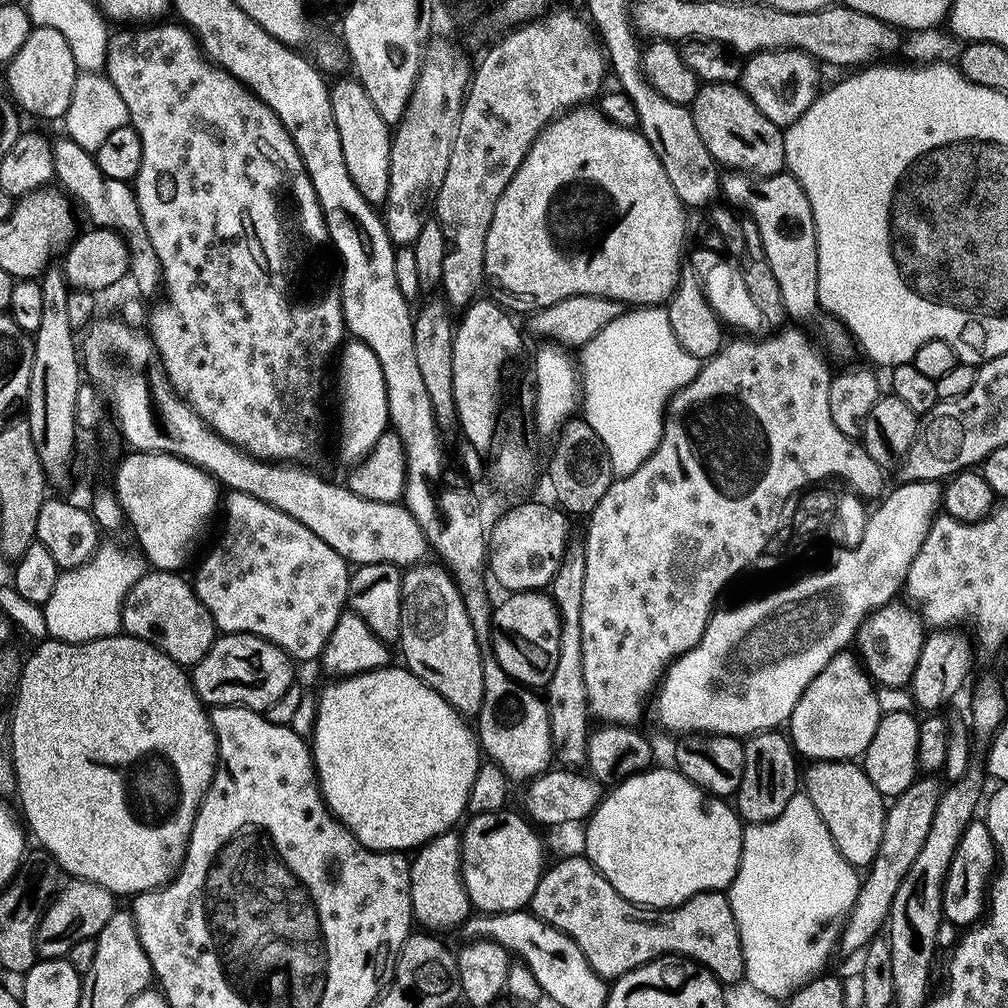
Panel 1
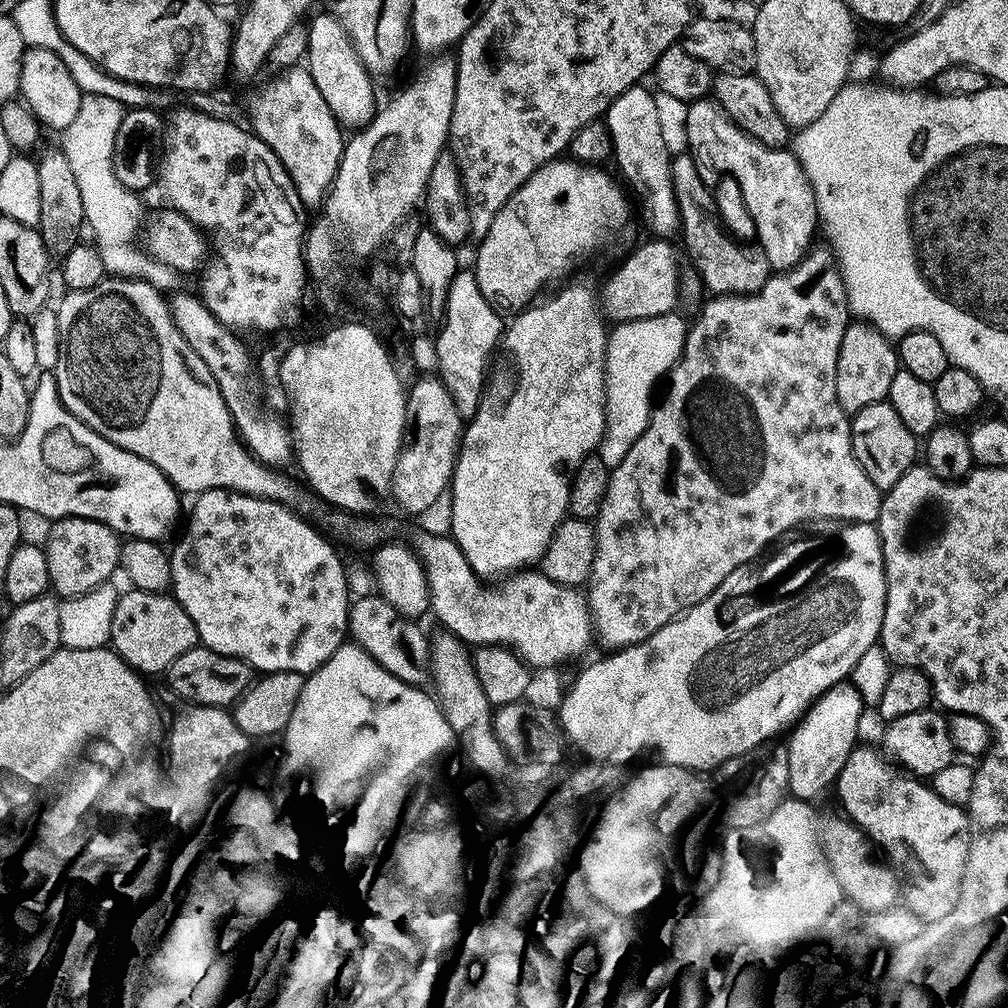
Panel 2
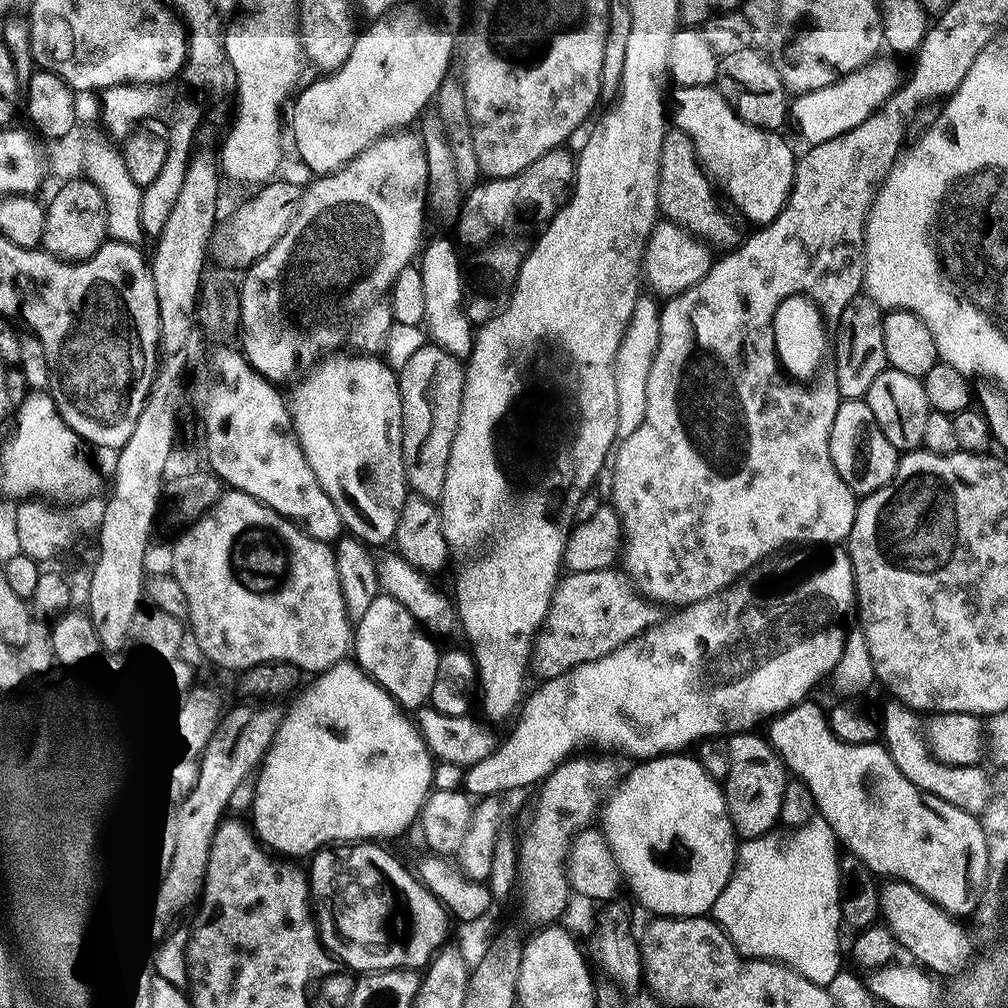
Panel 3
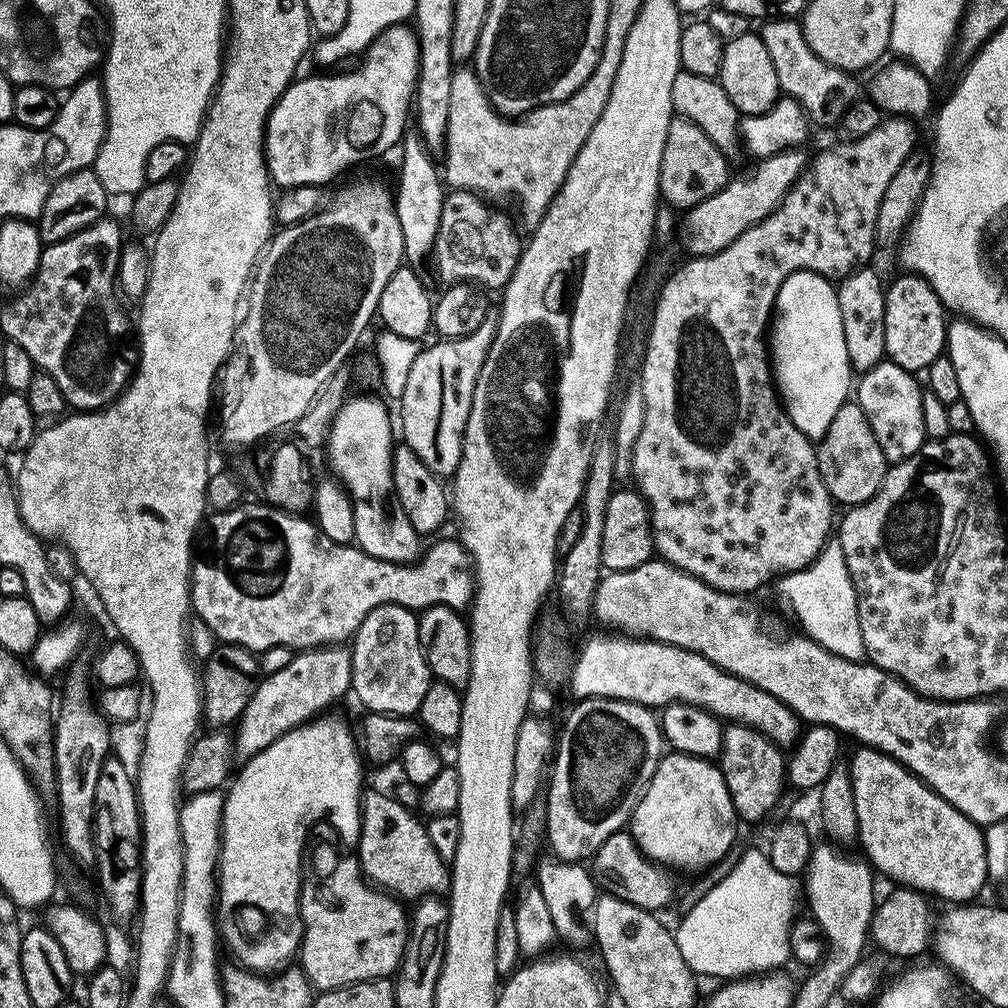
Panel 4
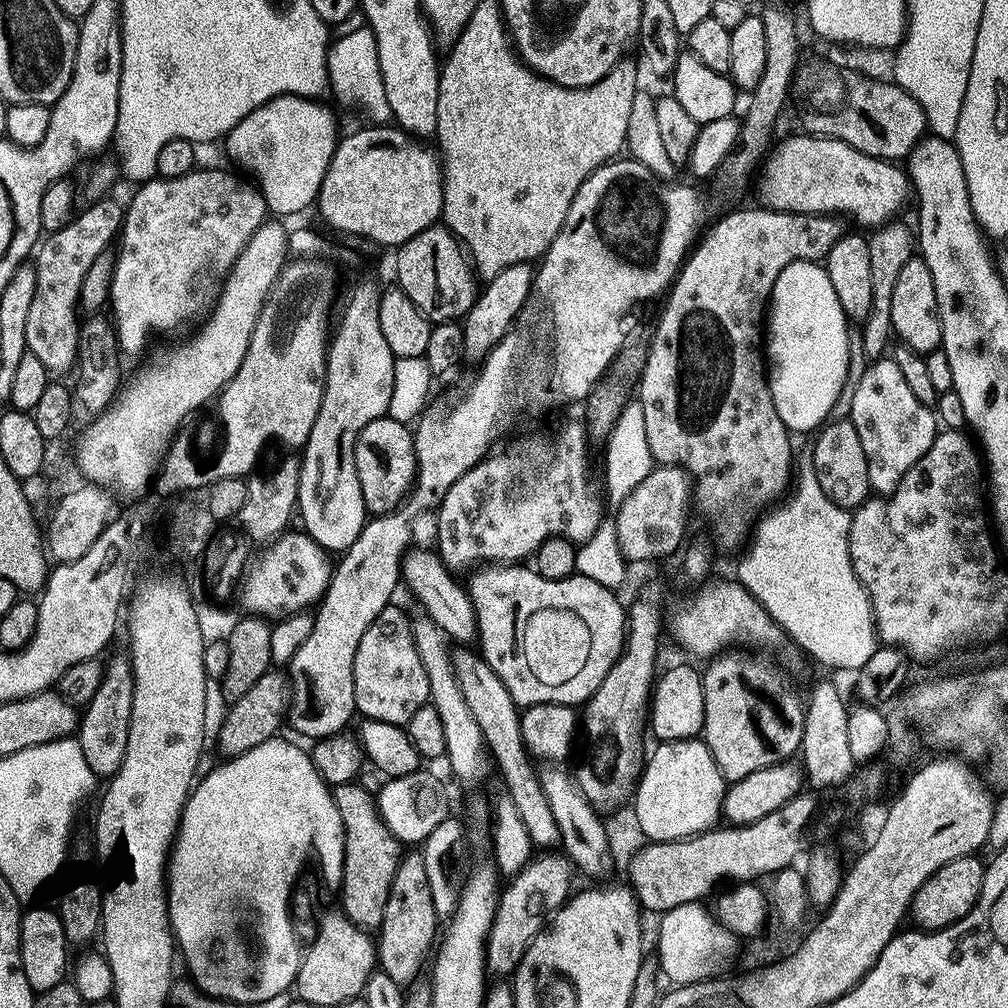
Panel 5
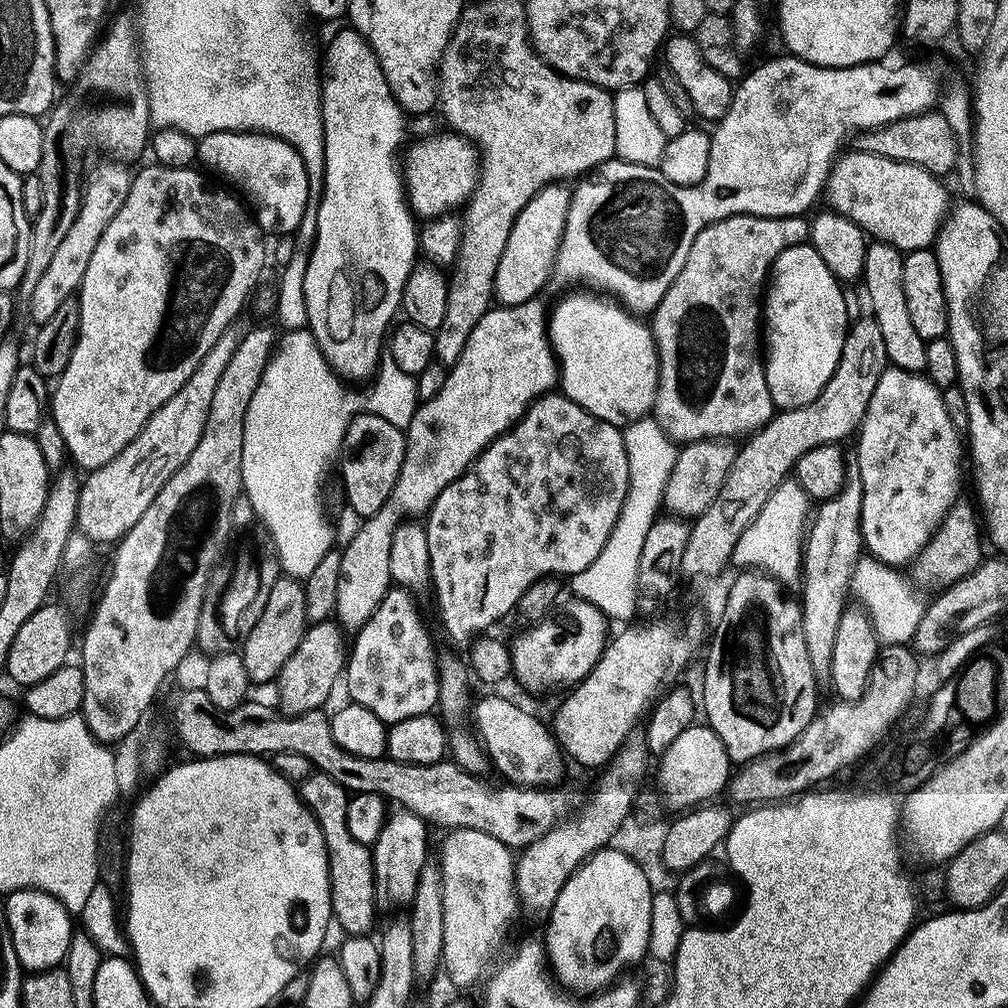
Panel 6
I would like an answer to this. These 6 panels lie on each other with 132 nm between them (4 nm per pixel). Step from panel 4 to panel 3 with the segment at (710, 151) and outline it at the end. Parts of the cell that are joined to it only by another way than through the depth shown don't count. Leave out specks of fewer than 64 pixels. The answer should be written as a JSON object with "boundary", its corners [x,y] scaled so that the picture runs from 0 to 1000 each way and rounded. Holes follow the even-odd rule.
{"boundary":[[[670,125],[664,126],[657,137],[657,153],[653,169],[654,213],[660,218],[669,220],[673,225],[680,226],[707,247],[733,246],[736,233],[734,234],[733,228],[726,223],[725,216],[720,211],[714,210],[713,204],[710,203],[709,189],[711,190],[711,188],[707,180],[698,170],[698,164],[688,149],[688,141],[685,141],[685,133]]]}

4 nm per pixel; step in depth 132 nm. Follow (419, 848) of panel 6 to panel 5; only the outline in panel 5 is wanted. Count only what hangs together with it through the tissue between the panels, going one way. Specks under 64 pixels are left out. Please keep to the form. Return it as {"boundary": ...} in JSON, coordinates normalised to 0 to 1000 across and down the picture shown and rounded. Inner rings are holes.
{"boundary":[[[417,843],[406,845],[409,845],[406,849],[404,846],[397,850],[397,858],[387,879],[387,891],[383,891],[383,903],[372,930],[376,963],[387,966],[387,970],[399,978],[408,977],[416,969],[413,967],[421,951],[423,956],[435,933],[435,910],[431,903],[431,891],[427,888],[427,874],[423,871],[421,847]]]}

